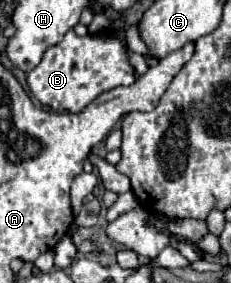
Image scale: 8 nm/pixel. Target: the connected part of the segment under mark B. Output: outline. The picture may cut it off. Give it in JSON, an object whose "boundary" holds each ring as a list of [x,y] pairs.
{"boundary":[[[72,29],[64,35],[64,39],[58,45],[50,47],[44,53],[40,65],[26,75],[28,87],[34,93],[34,97],[42,105],[58,113],[80,113],[100,93],[120,85],[132,85],[134,79],[134,69],[128,63],[126,49],[116,37],[108,37],[104,33],[78,37]]]}

